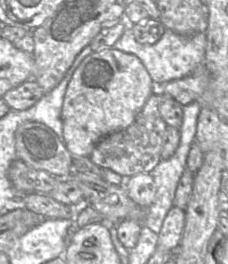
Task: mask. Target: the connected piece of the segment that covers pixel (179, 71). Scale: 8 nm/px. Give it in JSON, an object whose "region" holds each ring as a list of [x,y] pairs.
{"region":[[[127,24],[123,35],[112,48],[138,57],[155,86],[163,86],[172,80],[186,77],[203,64],[206,48],[206,32],[199,32],[193,36],[182,36],[169,29],[165,29],[163,35],[156,43],[146,45],[136,41],[132,25],[134,24]]]}

